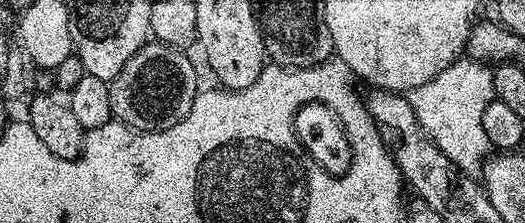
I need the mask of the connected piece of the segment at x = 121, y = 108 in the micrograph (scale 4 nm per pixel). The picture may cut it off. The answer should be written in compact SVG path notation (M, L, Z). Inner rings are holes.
M154 40L144 43L109 84L112 115L139 131L164 131L183 120L199 91L195 66L186 54Z

